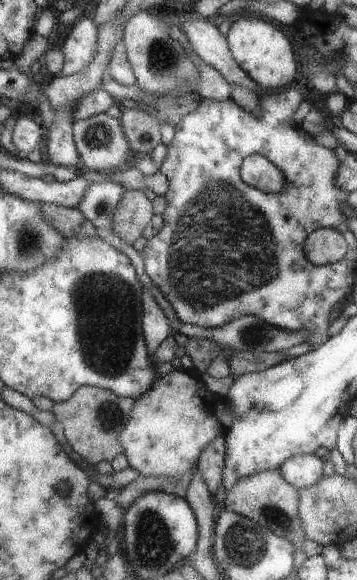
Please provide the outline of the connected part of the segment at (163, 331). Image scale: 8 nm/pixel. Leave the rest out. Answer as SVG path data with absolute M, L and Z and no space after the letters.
M139 284L141 286L141 319L140 328L143 334L145 346L147 346L147 352L149 355L153 355L155 348L167 338L172 336L178 347L185 346L185 335L181 335L178 332L173 333L169 321L164 315L162 309L156 303L153 294L146 285Z

